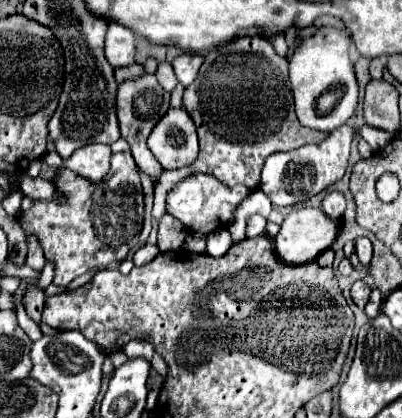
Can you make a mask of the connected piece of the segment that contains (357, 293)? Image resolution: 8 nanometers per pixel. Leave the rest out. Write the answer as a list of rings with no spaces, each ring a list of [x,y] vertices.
[[[358,280],[358,282],[352,284],[352,288],[350,288],[350,298],[352,298],[352,302],[354,302],[358,308],[364,308],[364,306],[366,306],[368,296],[370,296],[370,286],[368,286],[366,282]]]

